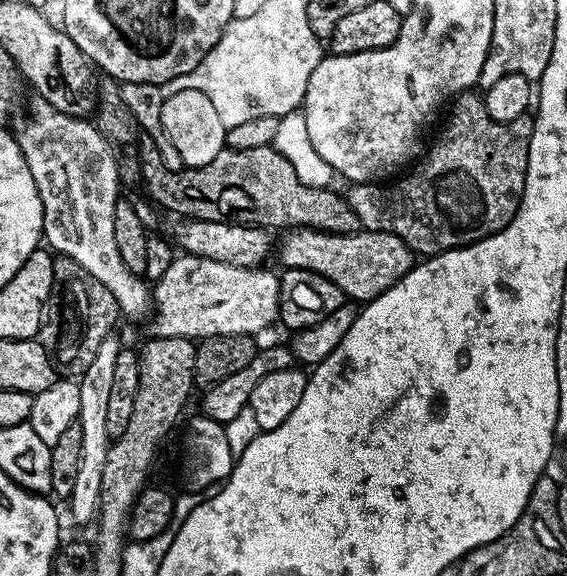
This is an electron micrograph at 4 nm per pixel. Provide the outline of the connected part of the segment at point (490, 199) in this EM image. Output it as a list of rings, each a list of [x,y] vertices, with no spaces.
[[[462,92],[452,101],[445,129],[429,153],[427,148],[412,171],[405,174],[410,176],[402,175],[390,192],[381,182],[350,187],[347,199],[362,229],[393,232],[414,253],[428,258],[494,236],[512,222],[525,189],[534,117],[526,114],[509,124],[495,122],[487,114],[484,99],[475,93]]]

